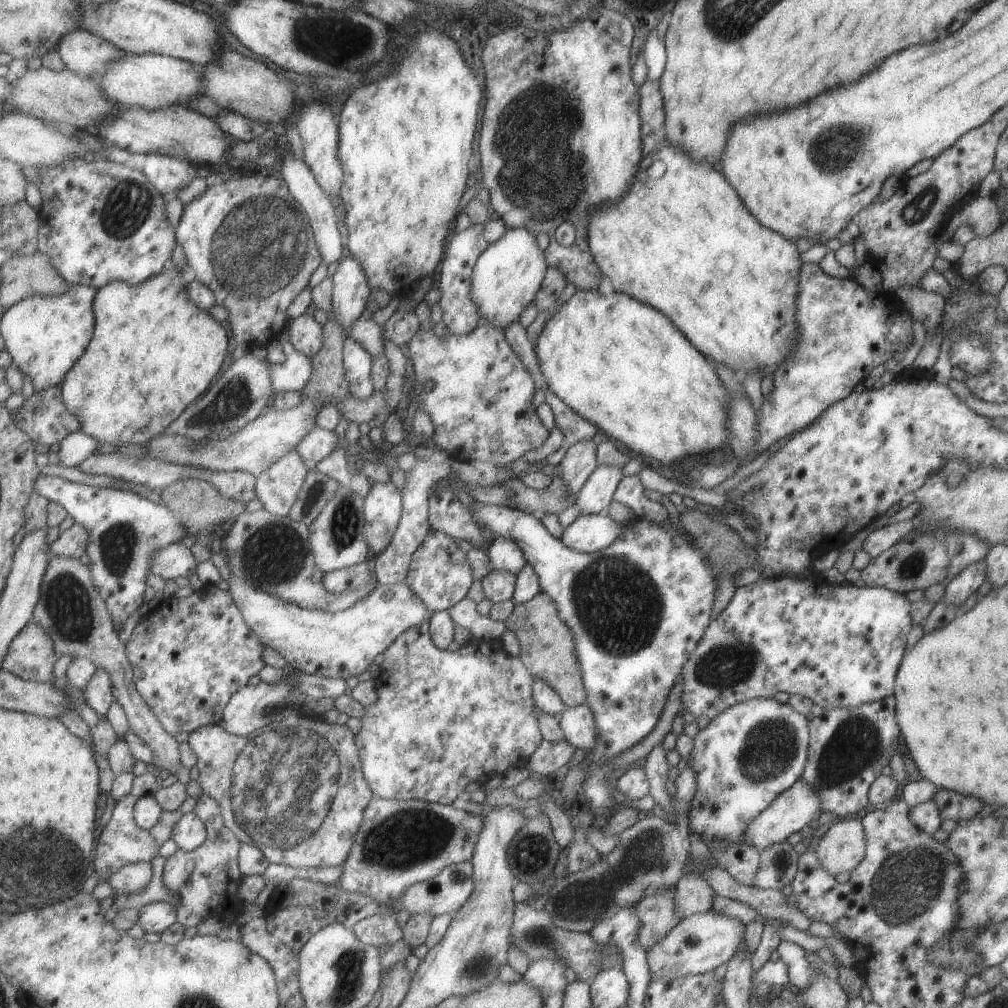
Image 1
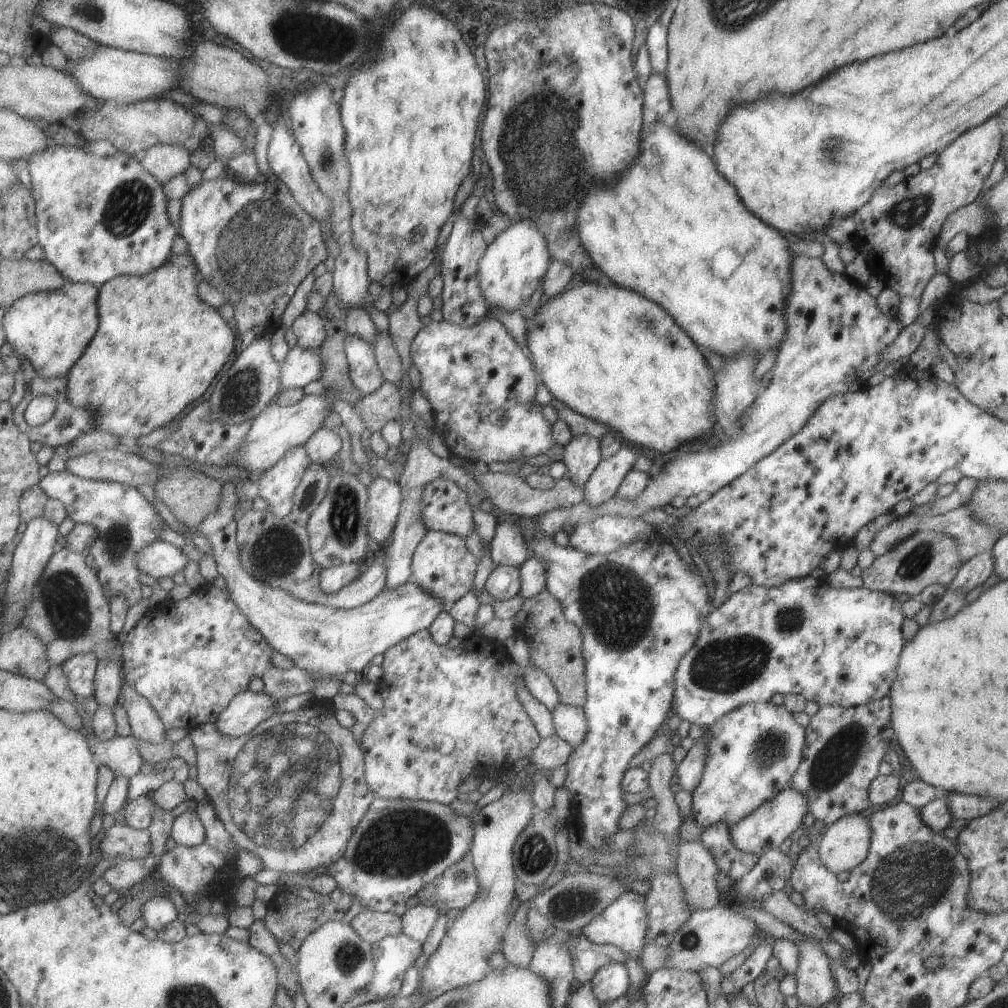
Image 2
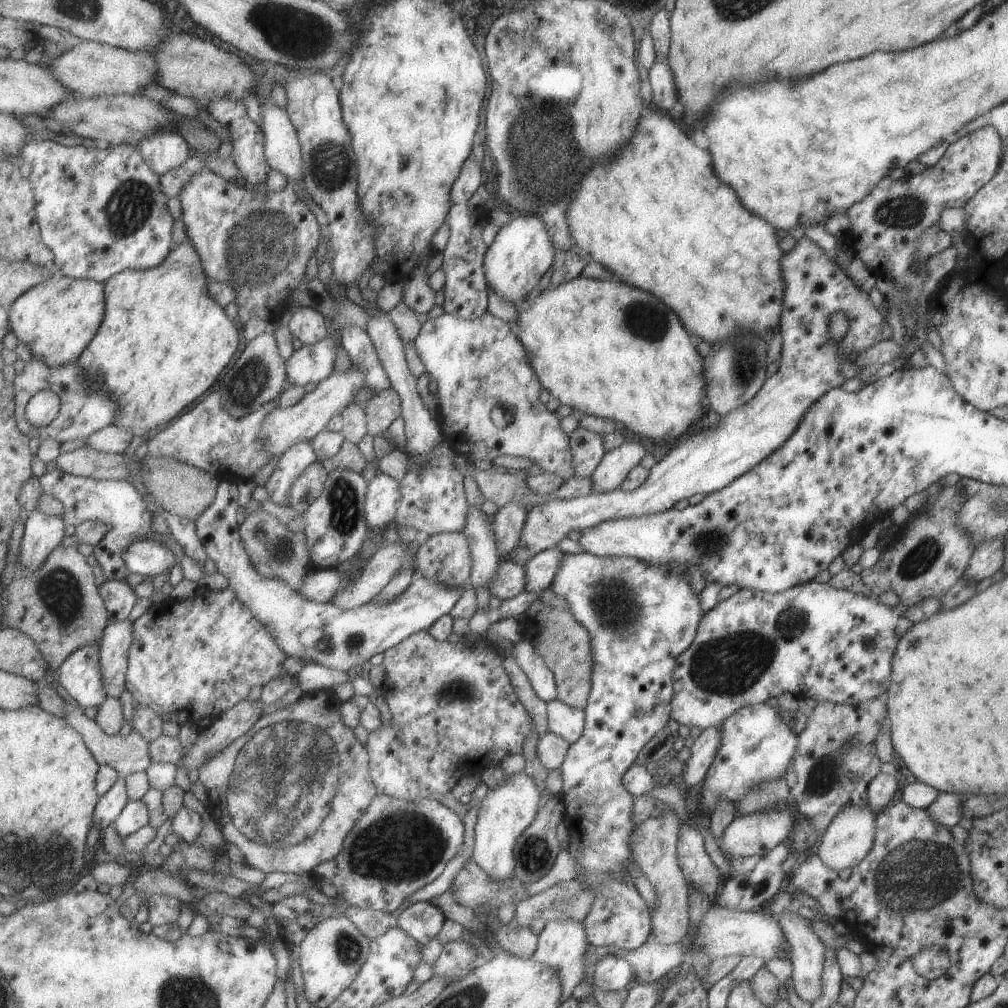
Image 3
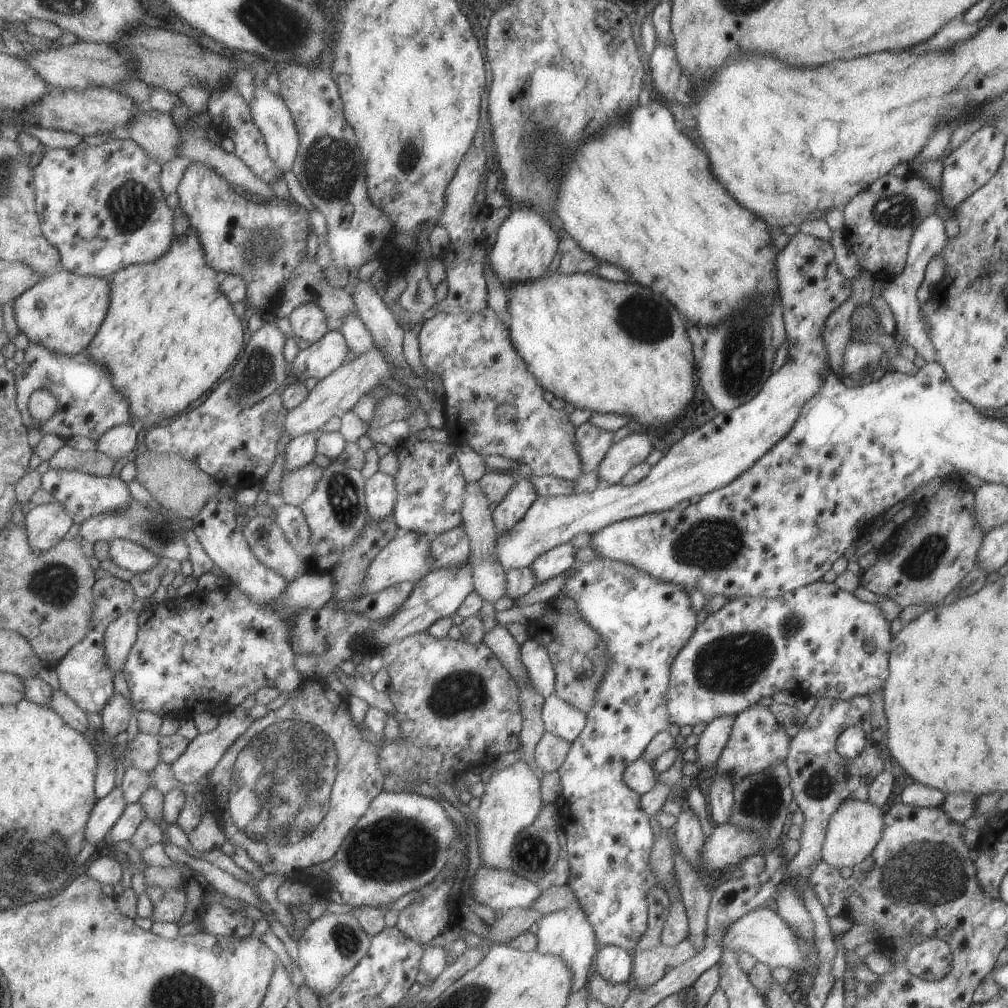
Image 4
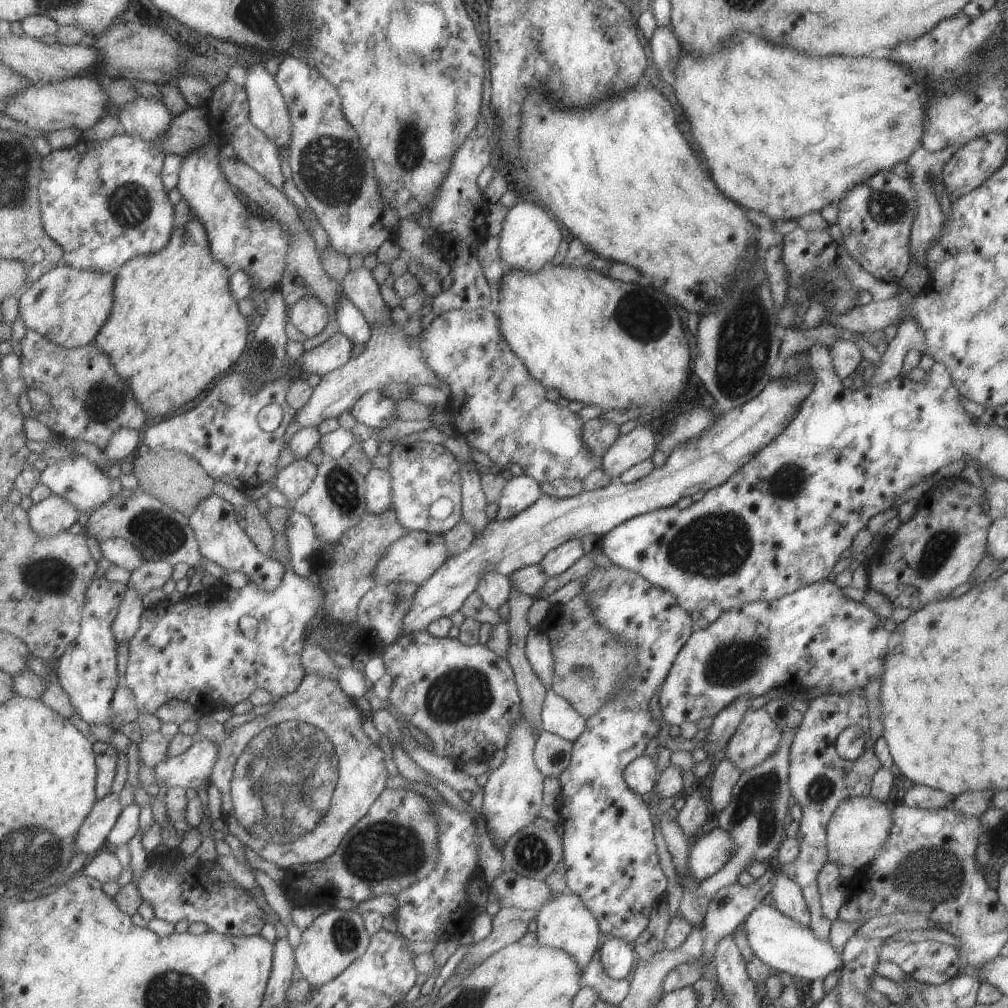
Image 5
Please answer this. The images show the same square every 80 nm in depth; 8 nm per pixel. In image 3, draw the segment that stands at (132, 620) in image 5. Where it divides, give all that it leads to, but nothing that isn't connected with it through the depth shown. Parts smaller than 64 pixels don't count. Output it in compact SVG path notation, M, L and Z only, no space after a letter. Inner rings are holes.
M129 620L109 623L100 646L102 675L108 698L121 698L127 690L128 652L133 641L134 626Z

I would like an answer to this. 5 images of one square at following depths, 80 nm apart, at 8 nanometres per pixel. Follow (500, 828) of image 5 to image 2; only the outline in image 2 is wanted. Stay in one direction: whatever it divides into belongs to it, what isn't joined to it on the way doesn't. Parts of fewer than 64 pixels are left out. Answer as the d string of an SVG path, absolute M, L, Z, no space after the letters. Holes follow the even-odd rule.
M510 791L485 805L475 816L476 835L470 857L476 866L480 891L469 906L459 911L443 942L428 957L420 973L416 992L424 995L427 1001L434 1001L446 992L478 983L492 971L489 958L495 952L502 952L506 932L515 916L511 904L515 900L515 888L519 883L514 864L516 840L529 826L536 811L533 793Z

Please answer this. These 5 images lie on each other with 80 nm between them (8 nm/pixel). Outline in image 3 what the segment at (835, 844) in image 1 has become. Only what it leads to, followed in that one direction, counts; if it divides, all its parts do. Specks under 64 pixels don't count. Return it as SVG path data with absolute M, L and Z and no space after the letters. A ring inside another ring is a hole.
M846 806L822 832L816 843L816 855L825 866L835 872L843 868L851 868L859 864L869 852L874 839L874 816L867 806Z

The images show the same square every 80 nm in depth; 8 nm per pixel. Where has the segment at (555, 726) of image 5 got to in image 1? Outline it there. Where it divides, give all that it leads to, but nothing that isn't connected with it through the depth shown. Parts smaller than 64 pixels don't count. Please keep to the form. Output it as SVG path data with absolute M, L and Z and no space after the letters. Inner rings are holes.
M587 703L577 707L565 707L565 710L558 716L558 721L565 742L574 749L581 748L589 751L598 743L593 713Z

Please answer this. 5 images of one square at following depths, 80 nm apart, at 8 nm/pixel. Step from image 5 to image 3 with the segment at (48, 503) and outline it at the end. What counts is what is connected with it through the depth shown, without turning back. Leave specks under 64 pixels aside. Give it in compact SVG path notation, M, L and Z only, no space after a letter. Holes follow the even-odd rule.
M37 509L28 515L20 550L20 564L31 573L44 566L45 561L65 538L66 520Z

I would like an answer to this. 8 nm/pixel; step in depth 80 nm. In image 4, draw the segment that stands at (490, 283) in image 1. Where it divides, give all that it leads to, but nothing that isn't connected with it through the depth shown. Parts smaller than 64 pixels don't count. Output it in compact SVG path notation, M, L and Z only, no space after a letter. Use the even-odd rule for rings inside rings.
M513 205L509 217L499 227L497 240L491 247L490 263L493 272L510 291L518 285L545 278L545 270L551 264L557 247L557 238L549 228L544 213L533 206Z

